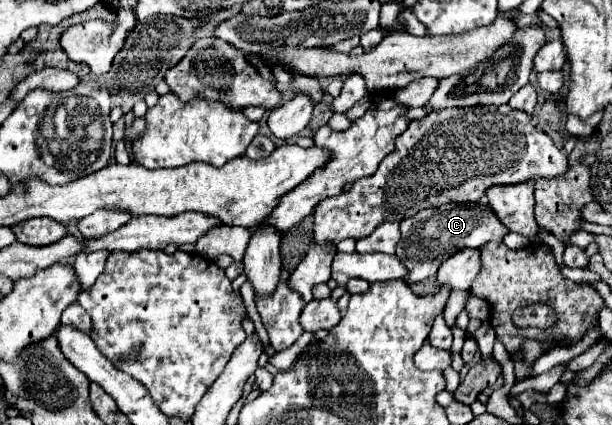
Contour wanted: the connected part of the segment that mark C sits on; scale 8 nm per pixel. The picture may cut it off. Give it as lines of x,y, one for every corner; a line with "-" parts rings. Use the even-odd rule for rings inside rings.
472,203
472,205
440,205
440,207
428,207
418,211
414,217
400,221
400,245
396,247
396,257
404,261
404,267
408,269
408,277
402,277
406,285
414,285
424,281
430,275
436,275
438,267
458,253
464,247
482,247
490,241
502,241
508,229
500,225
500,219
496,213
492,213
490,205
484,203

